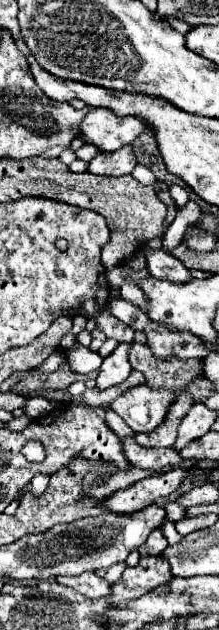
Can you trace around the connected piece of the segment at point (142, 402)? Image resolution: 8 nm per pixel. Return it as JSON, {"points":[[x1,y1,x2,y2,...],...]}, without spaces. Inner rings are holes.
{"points":[[139,385,119,395,111,403,111,409,121,415,135,433,149,433,163,423,167,405,173,399,175,391,159,391,147,385]]}

